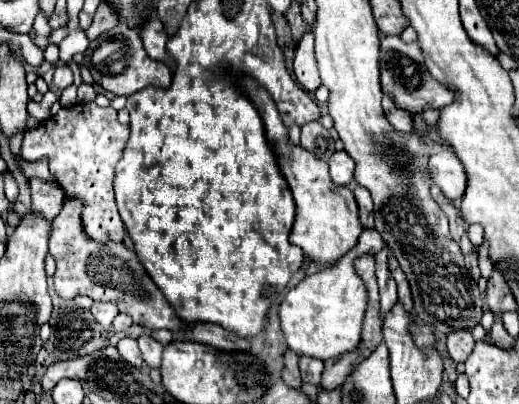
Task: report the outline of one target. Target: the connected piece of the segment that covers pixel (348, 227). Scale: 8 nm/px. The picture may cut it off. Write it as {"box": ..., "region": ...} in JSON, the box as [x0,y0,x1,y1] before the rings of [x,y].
{"box":[244,80,362,266],"region":[[[244,80],[244,92],[250,96],[256,108],[260,108],[260,116],[266,126],[266,136],[270,144],[274,146],[278,154],[278,162],[282,168],[282,174],[288,180],[288,186],[292,190],[294,202],[296,202],[296,220],[294,228],[290,232],[290,242],[300,246],[310,262],[316,262],[320,266],[332,266],[340,258],[344,258],[352,248],[356,248],[358,238],[362,234],[360,224],[360,212],[358,204],[354,200],[354,194],[350,188],[338,188],[332,184],[328,176],[328,164],[314,158],[310,152],[306,152],[300,146],[292,146],[288,142],[288,130],[284,128],[280,114],[276,110],[274,100],[270,94],[260,88],[254,80]]]}

